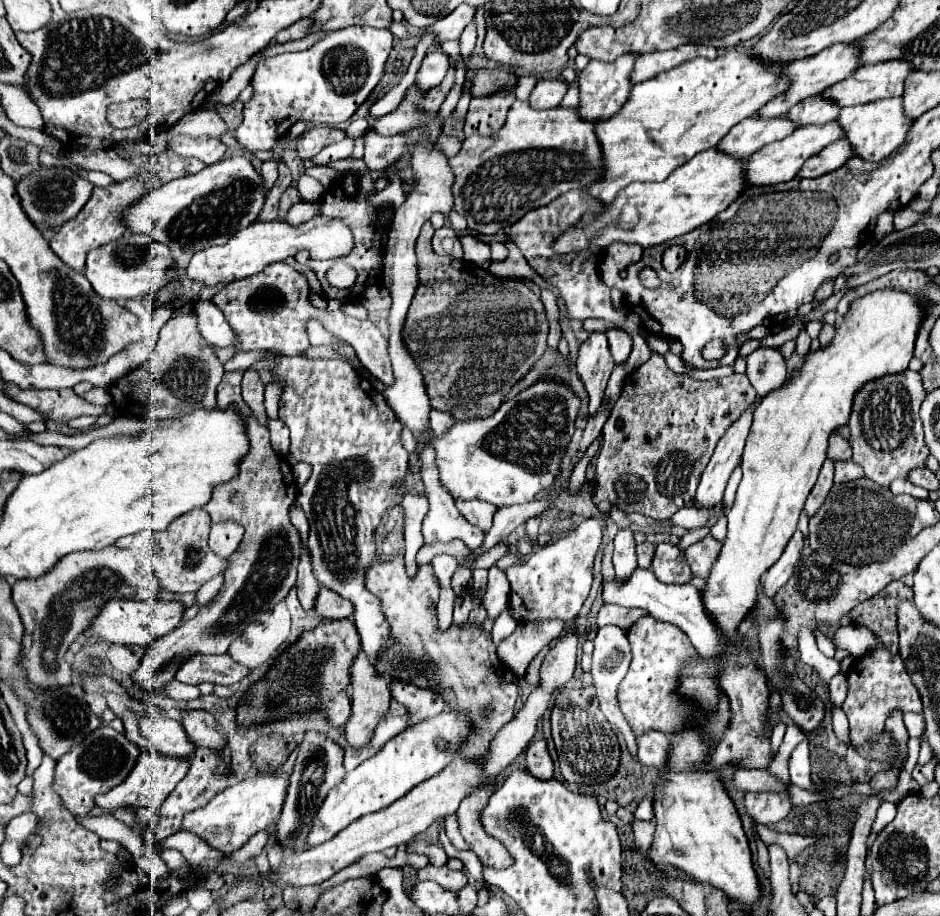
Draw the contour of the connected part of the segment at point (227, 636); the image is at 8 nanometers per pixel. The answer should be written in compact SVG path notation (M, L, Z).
M243 371L223 375L223 381L217 389L217 409L227 409L229 405L237 407L247 427L249 453L241 459L241 471L237 477L217 485L217 489L213 489L211 501L203 509L215 523L227 519L241 523L245 527L245 537L237 553L229 557L225 581L211 603L207 603L191 621L177 627L173 633L159 637L153 641L153 645L147 647L141 665L135 673L131 673L131 681L147 693L165 693L165 687L175 679L177 669L189 657L227 653L229 645L241 635L241 631L245 631L249 623L257 621L265 609L271 609L283 601L289 589L295 587L301 543L299 531L289 521L289 507L297 499L297 485L287 461L281 461L281 457L271 449L269 431L259 425L249 405L245 405L241 399L241 377Z

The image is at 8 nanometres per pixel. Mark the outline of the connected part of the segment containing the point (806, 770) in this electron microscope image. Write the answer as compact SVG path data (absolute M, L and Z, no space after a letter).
M801 741L795 751L791 753L789 759L789 773L791 773L791 783L817 793L817 789L811 783L811 767L809 767L809 741Z

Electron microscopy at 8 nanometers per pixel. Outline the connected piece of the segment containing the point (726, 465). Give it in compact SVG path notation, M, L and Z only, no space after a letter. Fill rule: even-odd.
M757 403L751 405L741 415L741 419L735 421L727 429L725 437L717 443L715 453L701 475L697 493L693 497L693 505L697 509L713 509L715 505L719 505L723 501L723 491L725 491L727 479L729 479L731 471L741 463L741 453L743 453L745 439L751 429L751 419L753 419L755 407L757 407Z

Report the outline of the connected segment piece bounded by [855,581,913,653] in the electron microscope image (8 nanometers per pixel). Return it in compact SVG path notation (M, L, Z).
M891 581L879 595L857 605L859 617L855 619L855 623L869 627L877 637L881 637L883 645L891 653L897 653L899 641L897 641L895 607L899 601L907 599L913 599L913 591L901 581Z

